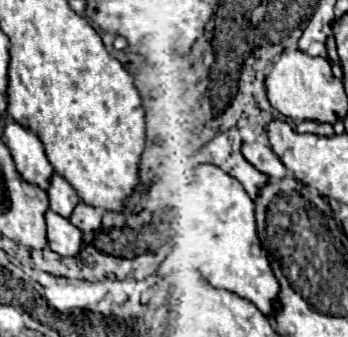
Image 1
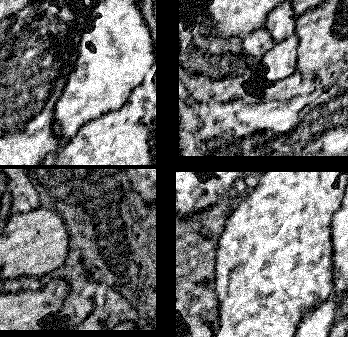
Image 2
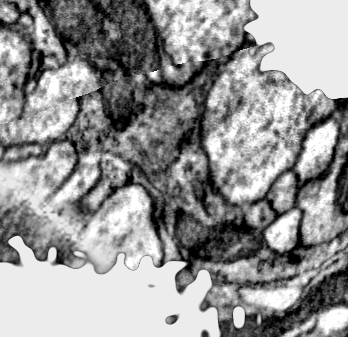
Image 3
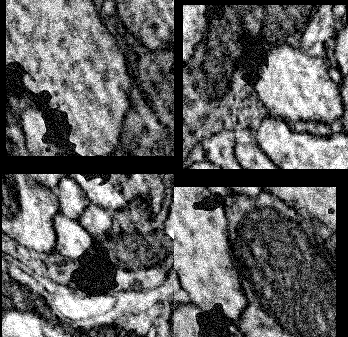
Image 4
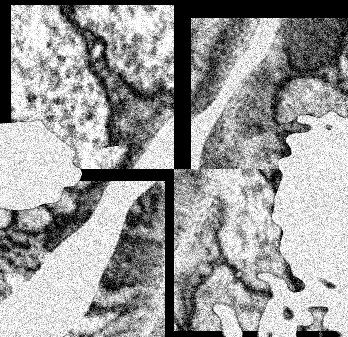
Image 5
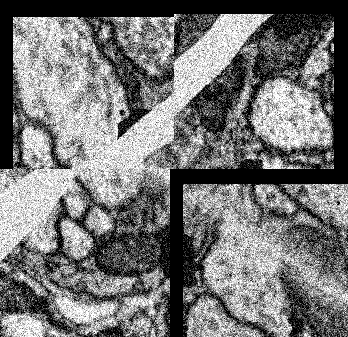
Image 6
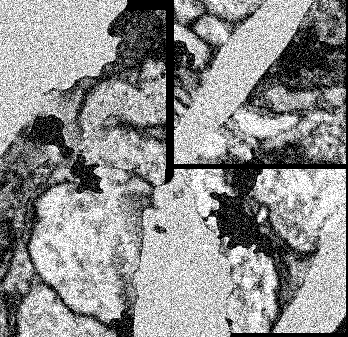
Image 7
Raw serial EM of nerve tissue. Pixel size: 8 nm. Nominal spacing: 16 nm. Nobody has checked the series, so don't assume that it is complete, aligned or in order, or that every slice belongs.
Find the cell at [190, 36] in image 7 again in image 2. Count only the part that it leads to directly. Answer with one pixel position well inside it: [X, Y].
[281, 62]

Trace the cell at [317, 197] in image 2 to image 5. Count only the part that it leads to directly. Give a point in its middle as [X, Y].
[38, 70]

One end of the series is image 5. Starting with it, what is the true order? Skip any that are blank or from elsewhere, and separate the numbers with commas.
5, 7, 6, 4, 3, 1, 2

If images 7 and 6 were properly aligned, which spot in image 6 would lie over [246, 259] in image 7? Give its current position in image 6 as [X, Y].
[91, 84]

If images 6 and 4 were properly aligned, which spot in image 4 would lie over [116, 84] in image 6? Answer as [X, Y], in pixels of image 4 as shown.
[113, 55]

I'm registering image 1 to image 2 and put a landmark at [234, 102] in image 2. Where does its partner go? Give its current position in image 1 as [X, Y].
[110, 278]

